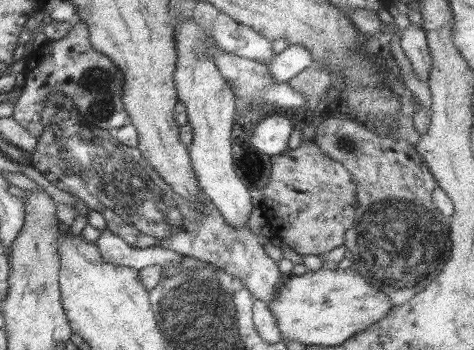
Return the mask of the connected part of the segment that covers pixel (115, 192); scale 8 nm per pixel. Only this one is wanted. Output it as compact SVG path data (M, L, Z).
M53 92L47 96L40 114L43 134L38 138L36 151L28 155L29 163L51 184L76 196L76 200L81 200L89 211L100 212L106 220L107 230L113 235L133 248L167 248L182 256L191 256L208 262L230 275L238 276L259 302L269 304L276 297L277 285L280 286L286 277L279 271L277 263L265 253L261 239L248 228L229 226L218 208L202 190L198 192L198 202L202 204L198 209L161 179L155 168L141 156L139 148L123 145L118 138L115 138L113 131L98 130L86 123L81 112L78 112L73 104L73 100L69 100L69 97L61 92Z

